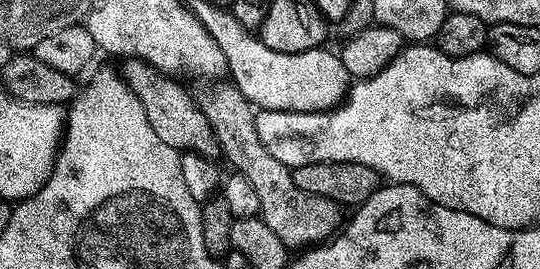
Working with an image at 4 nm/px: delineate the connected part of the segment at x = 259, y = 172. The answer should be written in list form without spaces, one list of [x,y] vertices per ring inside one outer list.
[[[217,79],[204,88],[208,89],[202,90],[200,95],[198,93],[202,115],[206,115],[218,139],[223,160],[228,160],[235,172],[246,175],[246,179],[254,183],[260,204],[260,217],[266,227],[270,227],[270,231],[274,231],[274,235],[278,235],[278,239],[282,239],[282,243],[292,251],[300,251],[329,240],[341,228],[341,206],[335,201],[310,195],[294,187],[292,170],[287,165],[278,163],[278,159],[274,159],[274,155],[270,155],[270,151],[262,147],[262,139],[258,139],[256,127],[257,110],[231,80]]]

